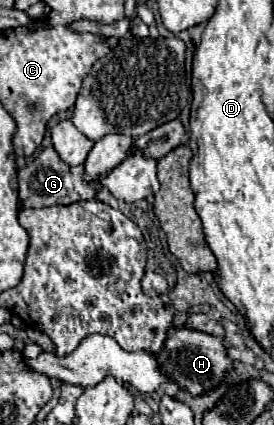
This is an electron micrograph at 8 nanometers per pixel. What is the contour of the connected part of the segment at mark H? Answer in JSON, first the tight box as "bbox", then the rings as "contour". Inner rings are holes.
{"bbox":[159,329,231,395],"contour":[[[175,329],[167,341],[165,341],[165,349],[159,351],[159,365],[163,369],[163,373],[177,383],[179,387],[187,389],[191,395],[201,395],[213,387],[217,387],[225,373],[231,369],[231,359],[225,353],[225,345],[223,339],[201,333],[201,331],[193,331],[193,329]]]}

